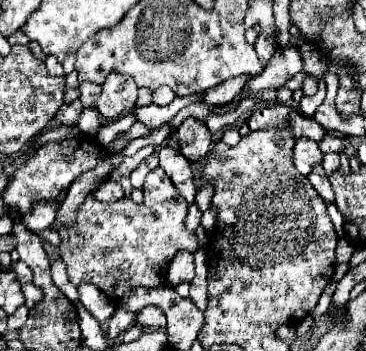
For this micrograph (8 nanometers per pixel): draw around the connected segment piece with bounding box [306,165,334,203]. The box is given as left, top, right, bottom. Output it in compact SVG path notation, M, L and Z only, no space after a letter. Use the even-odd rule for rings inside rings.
M314 165L312 171L306 175L306 179L310 181L310 185L316 189L316 193L324 199L324 201L332 201L334 203L334 195L332 195L332 187L330 181L322 169L322 165Z

